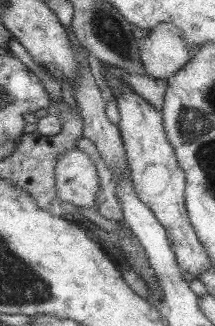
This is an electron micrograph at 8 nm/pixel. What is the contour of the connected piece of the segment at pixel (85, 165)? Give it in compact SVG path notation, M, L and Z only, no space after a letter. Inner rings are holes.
M76 148L58 155L54 165L57 197L78 208L97 211L94 200L99 190L96 168L88 156Z

